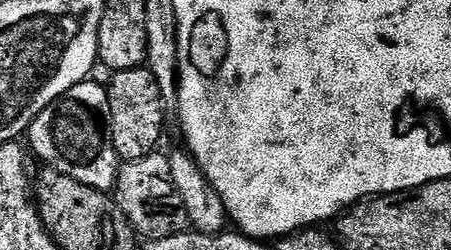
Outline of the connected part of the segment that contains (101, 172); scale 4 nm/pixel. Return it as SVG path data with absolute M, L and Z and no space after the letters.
M88 79L80 81L71 91L67 91L55 103L51 103L33 120L27 134L31 153L38 157L48 168L59 171L63 175L71 175L71 179L79 179L79 183L87 183L87 187L95 187L101 193L109 193L116 186L119 158L113 140L109 138L109 90Z

